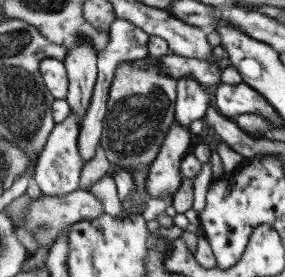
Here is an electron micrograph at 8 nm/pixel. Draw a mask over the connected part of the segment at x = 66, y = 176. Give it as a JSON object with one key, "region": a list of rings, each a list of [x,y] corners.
{"region":[[[72,112],[50,130],[47,140],[37,155],[31,179],[38,185],[38,189],[43,195],[62,199],[64,195],[79,190],[78,177],[80,177],[83,161],[77,148],[78,134],[79,128]]]}

